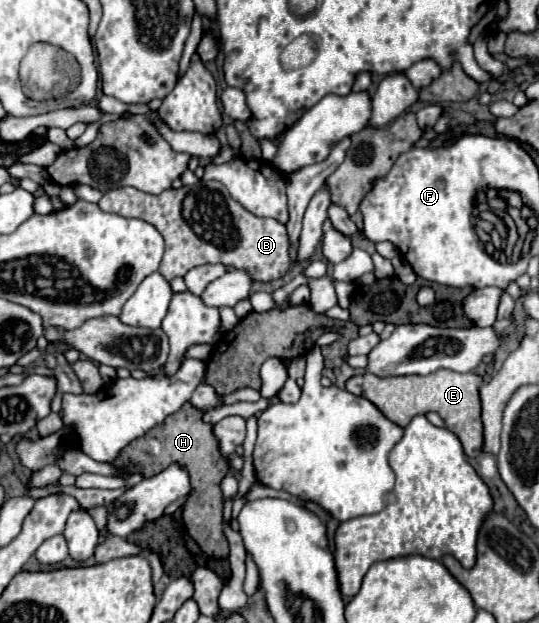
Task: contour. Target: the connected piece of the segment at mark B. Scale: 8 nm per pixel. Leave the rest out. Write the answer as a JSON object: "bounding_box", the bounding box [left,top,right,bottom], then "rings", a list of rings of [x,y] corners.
{"bounding_box":[99,181,291,281],"rings":[[[199,181],[195,187],[167,189],[161,195],[147,195],[135,187],[119,187],[107,191],[101,197],[99,207],[121,217],[143,219],[163,235],[165,255],[159,273],[167,281],[205,263],[247,267],[255,275],[255,281],[279,279],[291,267],[285,225],[249,213],[219,181]]]}

